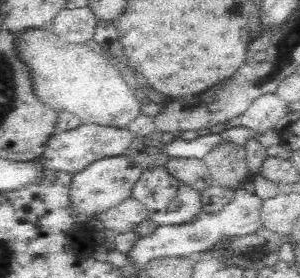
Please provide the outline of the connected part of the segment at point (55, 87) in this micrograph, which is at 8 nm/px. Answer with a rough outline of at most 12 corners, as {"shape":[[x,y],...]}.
{"shape":[[53,29],[16,43],[35,96],[127,128],[139,99],[105,55]]}

